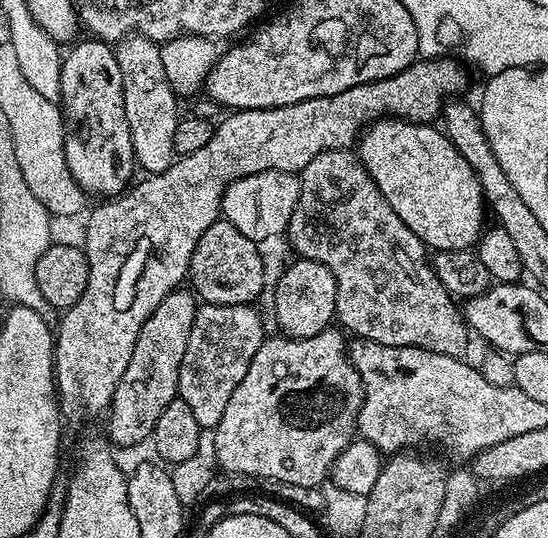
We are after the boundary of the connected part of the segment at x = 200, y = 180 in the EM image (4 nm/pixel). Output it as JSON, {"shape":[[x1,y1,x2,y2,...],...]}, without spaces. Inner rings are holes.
{"shape":[[453,56,418,59,396,75,348,87,348,91,340,91,331,97,304,99,300,103,275,109,227,112,227,117,215,124,212,139,208,139,200,151,181,154,164,172,147,176,142,179,146,181,138,186,135,184,117,197,103,200,94,210,91,208,84,242,88,259,88,287,84,287,84,295,76,299,74,306,61,314,62,322,56,325,54,338,54,379,61,412,66,415,105,414,109,410,120,378,124,371,128,371,132,347,136,347,140,327,144,327,152,311,160,307,160,299,167,297,187,280,192,251,196,251,200,235,204,235,204,231,219,220,222,196,233,181,260,171,301,174,302,169,316,159,316,155,329,149,350,149,367,127,383,118,415,121,421,125,433,122,441,114,443,105,465,91,466,72,467,66]]}

